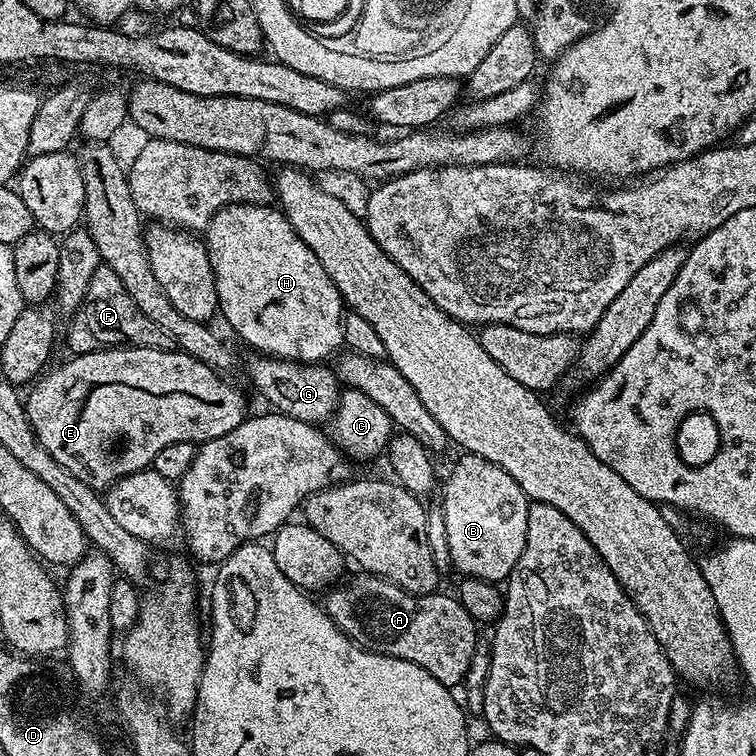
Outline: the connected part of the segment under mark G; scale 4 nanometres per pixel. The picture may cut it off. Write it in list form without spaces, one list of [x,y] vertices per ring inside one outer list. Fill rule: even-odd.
[[[263,354],[254,356],[248,364],[248,376],[253,386],[268,400],[275,411],[317,426],[331,421],[340,404],[342,385],[327,363],[303,364],[300,361],[279,360]]]

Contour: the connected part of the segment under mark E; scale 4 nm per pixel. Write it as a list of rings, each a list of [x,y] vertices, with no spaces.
[[[105,346],[71,358],[73,360],[57,368],[49,367],[27,389],[24,411],[38,442],[46,446],[50,458],[78,477],[85,475],[85,468],[91,483],[96,486],[111,486],[122,476],[151,468],[157,454],[174,442],[203,442],[230,434],[230,430],[241,424],[250,412],[243,394],[228,378],[206,362],[179,350]]]

